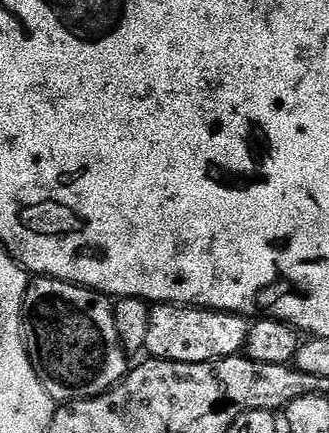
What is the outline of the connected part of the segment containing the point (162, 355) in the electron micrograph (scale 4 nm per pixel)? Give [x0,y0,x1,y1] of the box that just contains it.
[145,303,251,363]

